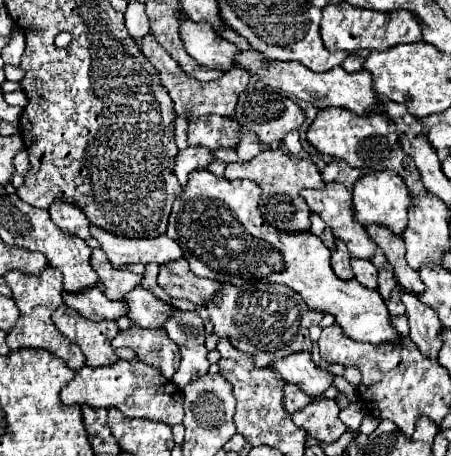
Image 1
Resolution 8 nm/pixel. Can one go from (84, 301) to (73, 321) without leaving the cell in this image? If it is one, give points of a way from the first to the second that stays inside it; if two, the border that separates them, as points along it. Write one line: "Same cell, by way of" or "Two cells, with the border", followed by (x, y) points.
Two cells, with the border (64, 304), (71, 309), (80, 311), (84, 318), (89, 318), (96, 322), (104, 320), (116, 321)

